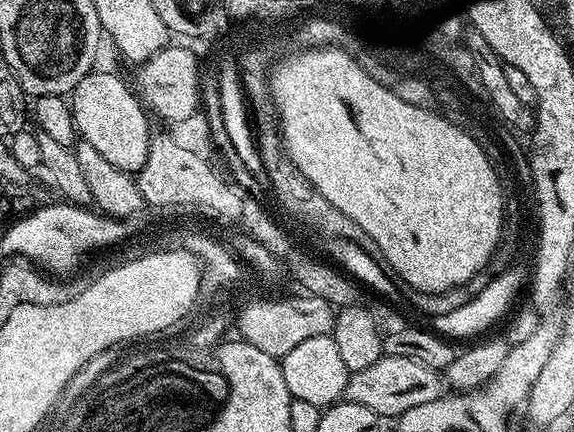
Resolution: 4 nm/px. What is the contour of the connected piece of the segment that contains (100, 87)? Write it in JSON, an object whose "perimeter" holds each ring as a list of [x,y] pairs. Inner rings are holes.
{"perimeter":[[[99,73],[86,74],[69,95],[78,137],[93,144],[93,148],[113,164],[113,168],[138,172],[149,156],[153,137],[153,129],[147,123],[148,111],[130,85],[127,87],[115,74]]]}

